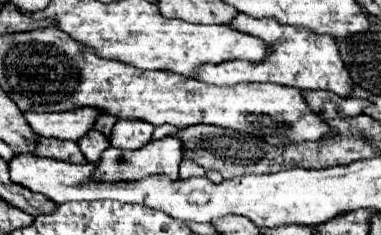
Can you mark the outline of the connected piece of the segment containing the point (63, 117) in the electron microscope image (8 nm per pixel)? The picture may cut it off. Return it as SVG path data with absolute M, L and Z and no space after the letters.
M77 108L69 112L55 112L55 114L41 114L41 112L25 112L25 120L29 126L41 134L43 138L59 138L59 140L73 140L77 142L93 128L93 118L101 112L95 108Z

